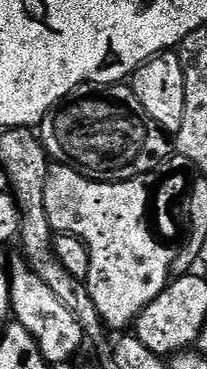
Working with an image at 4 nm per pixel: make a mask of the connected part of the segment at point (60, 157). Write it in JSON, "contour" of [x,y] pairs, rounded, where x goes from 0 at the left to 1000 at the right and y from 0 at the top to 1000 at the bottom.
{"contour":[[[415,225],[348,247],[266,293],[222,306],[188,341],[188,369],[222,417],[271,444],[319,447],[435,480],[449,491],[623,491],[638,480],[700,480],[734,458],[758,458],[826,415],[826,382],[797,352],[773,350],[691,301],[691,279],[652,268],[618,228],[454,230]]]}

